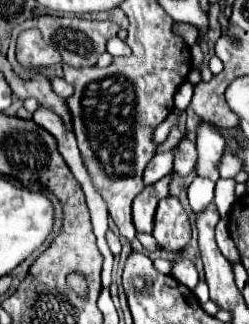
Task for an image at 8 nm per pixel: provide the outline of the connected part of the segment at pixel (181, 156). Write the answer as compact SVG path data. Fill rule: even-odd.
M182 139L174 147L174 171L178 175L188 175L196 165L196 157L196 145L188 139Z

